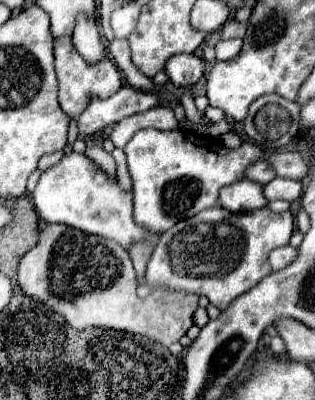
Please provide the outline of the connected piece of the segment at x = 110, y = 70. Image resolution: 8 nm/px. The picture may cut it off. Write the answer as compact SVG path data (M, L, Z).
M71 40L55 42L55 70L57 70L57 80L59 80L59 106L69 118L77 118L93 98L103 100L123 86L121 72L113 64L113 60L103 60L103 62L91 66L77 54Z

